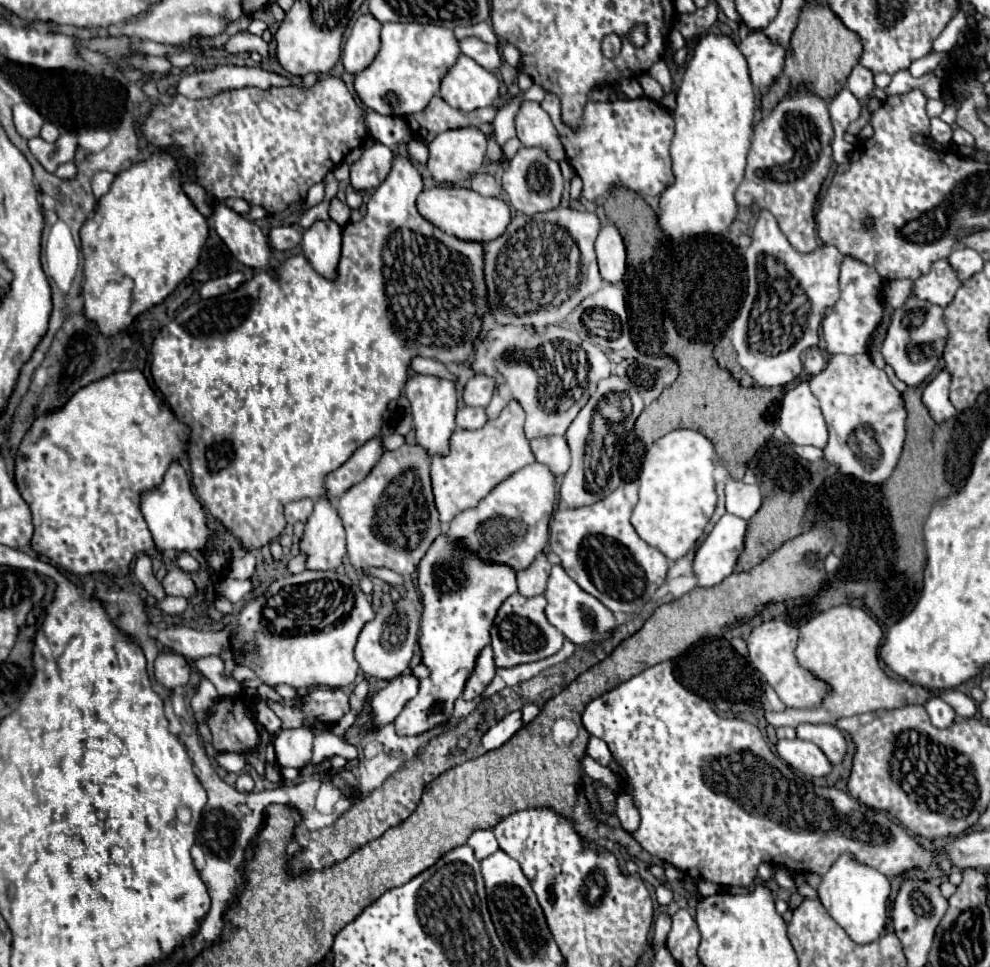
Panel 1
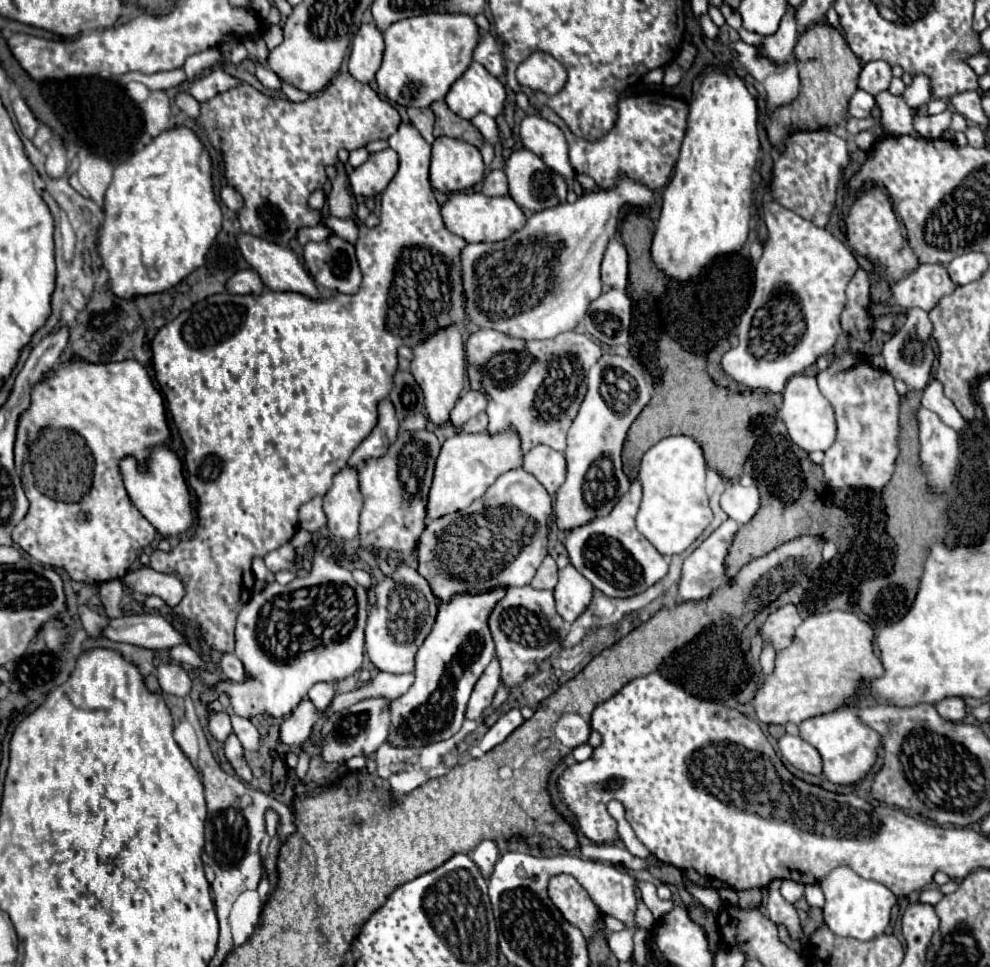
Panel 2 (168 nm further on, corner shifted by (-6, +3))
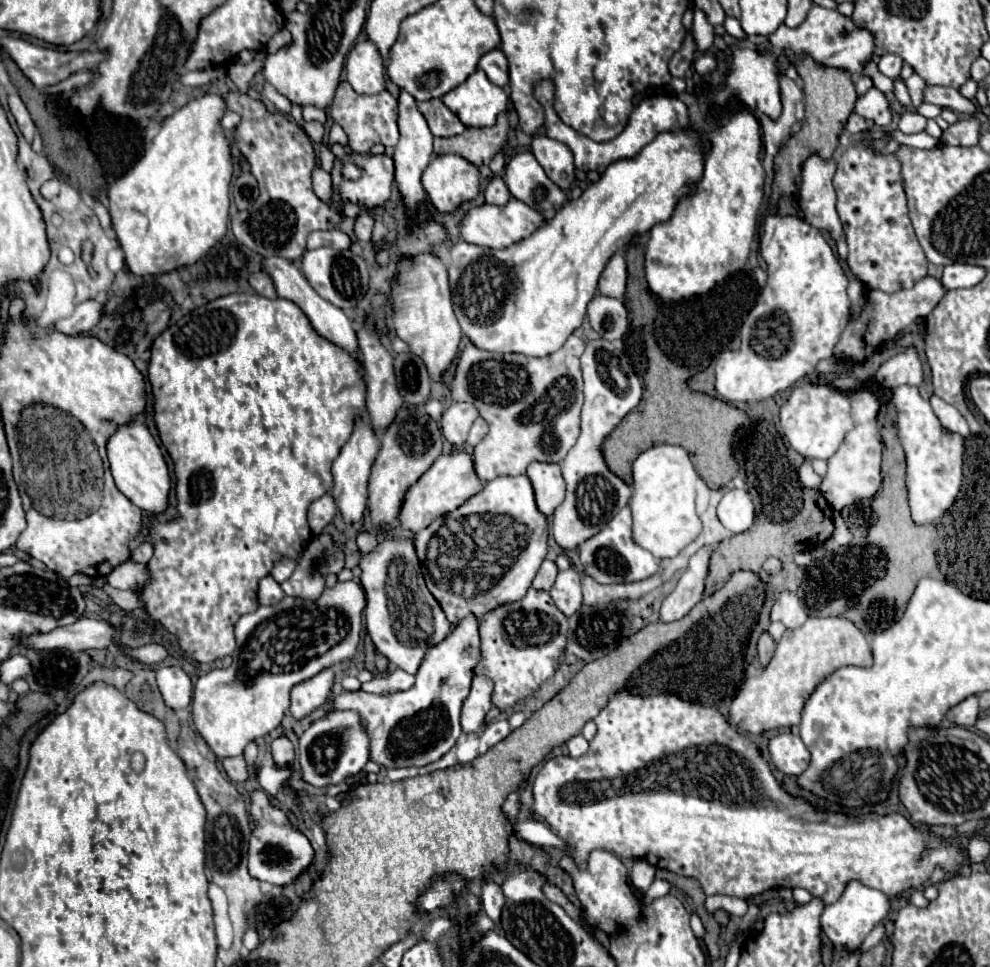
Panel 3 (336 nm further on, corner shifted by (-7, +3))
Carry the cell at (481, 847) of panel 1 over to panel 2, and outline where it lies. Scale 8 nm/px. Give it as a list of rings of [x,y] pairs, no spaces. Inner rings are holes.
[[[481,841],[477,845],[477,849],[471,853],[471,859],[473,863],[479,867],[481,875],[489,881],[491,873],[493,873],[493,867],[495,867],[495,861],[499,857],[499,849],[497,849],[497,843],[495,841]]]

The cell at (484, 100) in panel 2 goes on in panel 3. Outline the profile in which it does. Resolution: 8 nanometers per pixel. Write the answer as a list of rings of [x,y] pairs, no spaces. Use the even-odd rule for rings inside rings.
[[[476,69],[442,101],[466,127],[492,127],[496,115],[506,111],[510,103],[504,89],[490,83],[482,69]]]

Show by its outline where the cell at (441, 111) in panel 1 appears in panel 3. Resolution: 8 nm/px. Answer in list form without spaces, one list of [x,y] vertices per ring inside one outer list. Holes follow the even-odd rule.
[[[506,113],[498,115],[498,123],[486,129],[466,129],[456,137],[434,137],[434,153],[456,153],[466,157],[474,165],[488,163],[506,143],[508,129]]]

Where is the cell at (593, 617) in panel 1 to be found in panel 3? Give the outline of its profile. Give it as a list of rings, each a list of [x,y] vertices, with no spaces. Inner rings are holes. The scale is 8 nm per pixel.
[[[566,569],[558,573],[558,579],[554,587],[550,589],[550,595],[556,603],[556,607],[566,615],[574,615],[582,605],[582,591],[580,591],[580,575],[574,569]]]

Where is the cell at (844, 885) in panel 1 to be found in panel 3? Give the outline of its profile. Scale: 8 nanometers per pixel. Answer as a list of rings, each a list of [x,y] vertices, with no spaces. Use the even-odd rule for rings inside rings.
[[[848,881],[844,893],[840,895],[840,899],[832,905],[826,905],[824,913],[822,913],[822,931],[826,933],[826,937],[832,941],[832,945],[836,949],[848,949],[848,951],[856,951],[862,941],[866,939],[866,935],[884,921],[884,917],[890,911],[890,901],[882,891],[876,891],[872,887],[866,887],[860,881]]]

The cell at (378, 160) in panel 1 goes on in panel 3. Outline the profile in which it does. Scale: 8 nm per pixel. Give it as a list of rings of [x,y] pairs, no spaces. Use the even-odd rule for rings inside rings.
[[[350,153],[344,159],[336,159],[332,169],[332,185],[334,185],[334,201],[342,205],[342,199],[348,199],[360,207],[374,209],[384,205],[390,197],[394,181],[394,161],[384,155],[358,155]],[[344,163],[354,163],[362,169],[362,177],[356,181],[348,181],[342,177]]]

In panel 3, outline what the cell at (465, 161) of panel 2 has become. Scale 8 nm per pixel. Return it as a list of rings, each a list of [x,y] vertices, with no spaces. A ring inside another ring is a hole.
[[[434,155],[422,175],[422,185],[432,205],[442,213],[450,213],[462,201],[478,195],[480,171],[460,155]]]

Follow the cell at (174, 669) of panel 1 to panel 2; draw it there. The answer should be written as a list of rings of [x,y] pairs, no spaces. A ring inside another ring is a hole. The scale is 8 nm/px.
[[[163,663],[157,667],[157,679],[163,693],[187,697],[191,691],[191,679],[179,663]]]

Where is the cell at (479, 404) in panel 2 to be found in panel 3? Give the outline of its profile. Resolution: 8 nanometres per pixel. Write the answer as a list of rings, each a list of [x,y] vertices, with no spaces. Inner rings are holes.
[[[452,403],[442,415],[442,433],[454,447],[464,447],[468,431],[478,417],[472,403]]]

